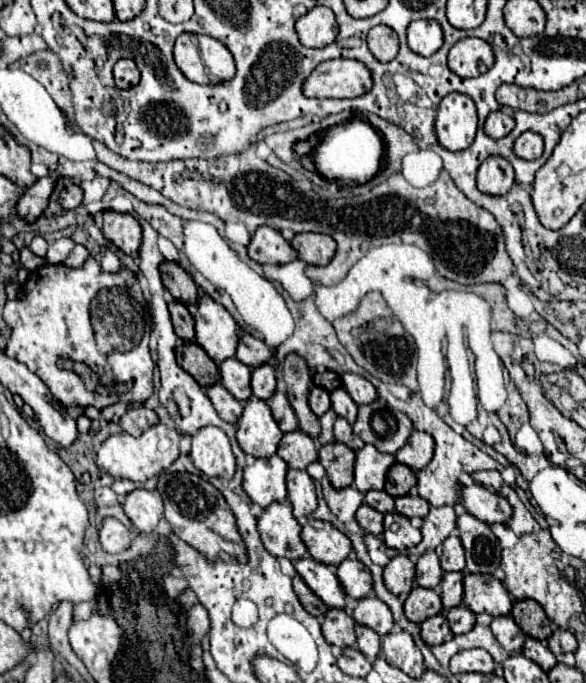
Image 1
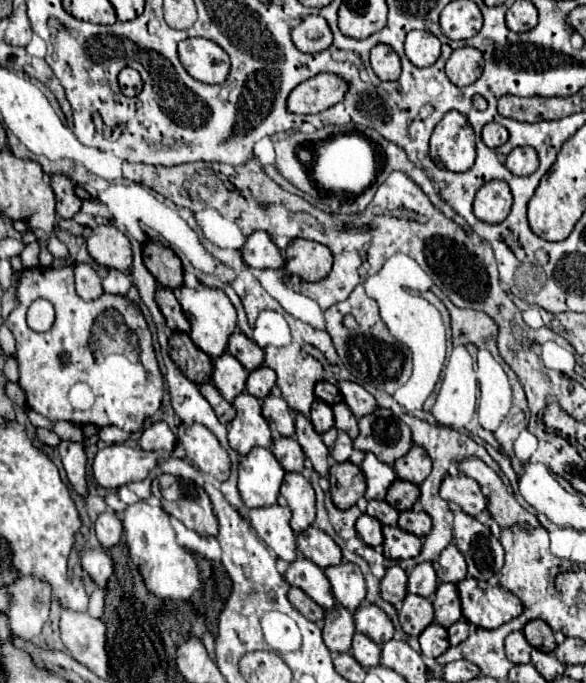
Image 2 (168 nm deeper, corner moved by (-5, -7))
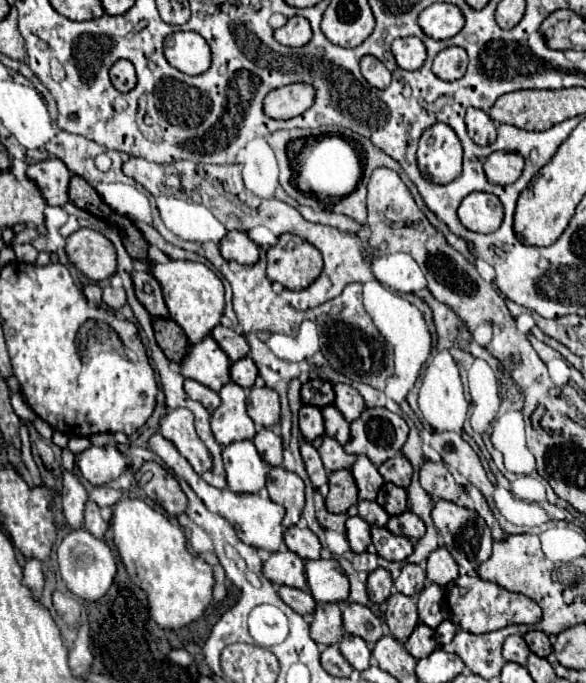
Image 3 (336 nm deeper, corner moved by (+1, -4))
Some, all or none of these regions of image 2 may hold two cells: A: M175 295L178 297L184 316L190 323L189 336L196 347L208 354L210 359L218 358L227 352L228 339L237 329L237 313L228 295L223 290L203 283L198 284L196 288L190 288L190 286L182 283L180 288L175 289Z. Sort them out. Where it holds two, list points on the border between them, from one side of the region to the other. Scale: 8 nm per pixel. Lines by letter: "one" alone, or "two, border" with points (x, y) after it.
A: one

